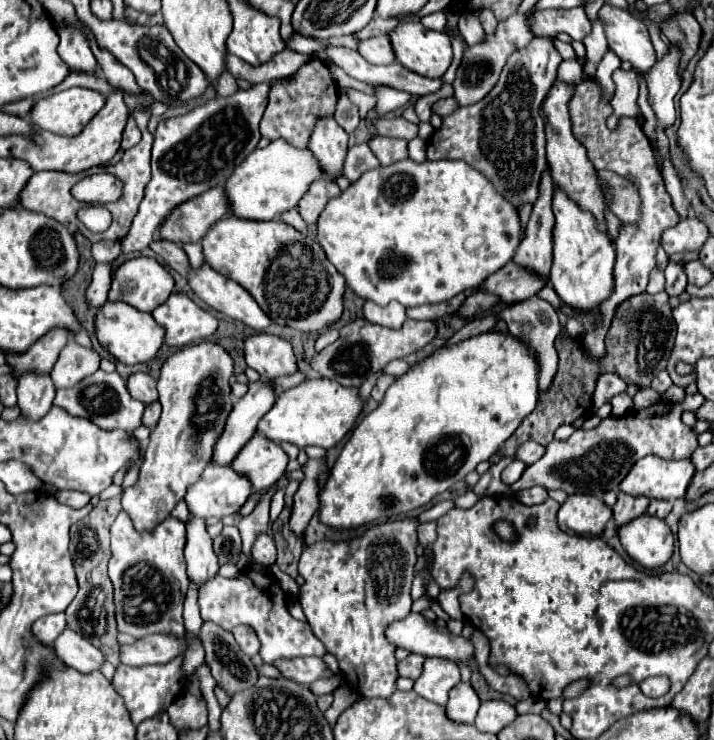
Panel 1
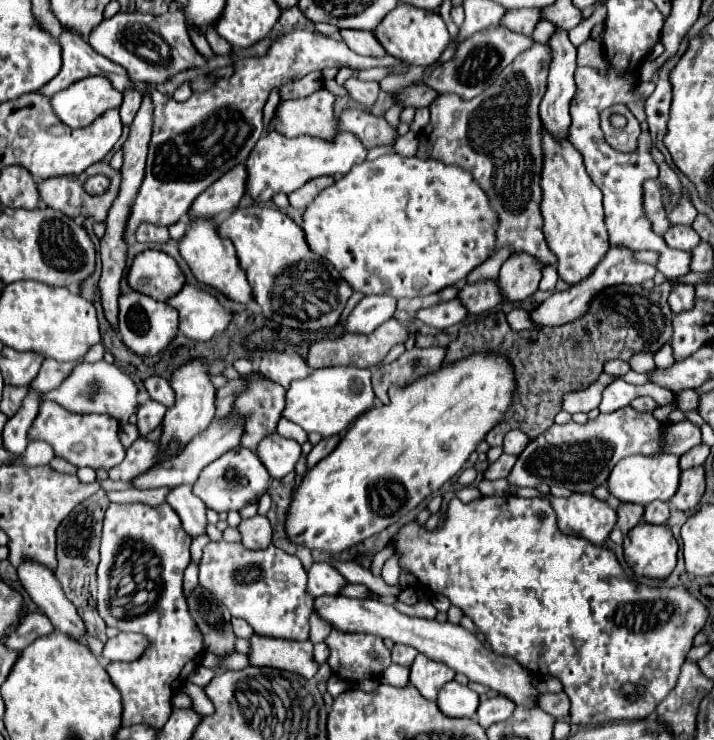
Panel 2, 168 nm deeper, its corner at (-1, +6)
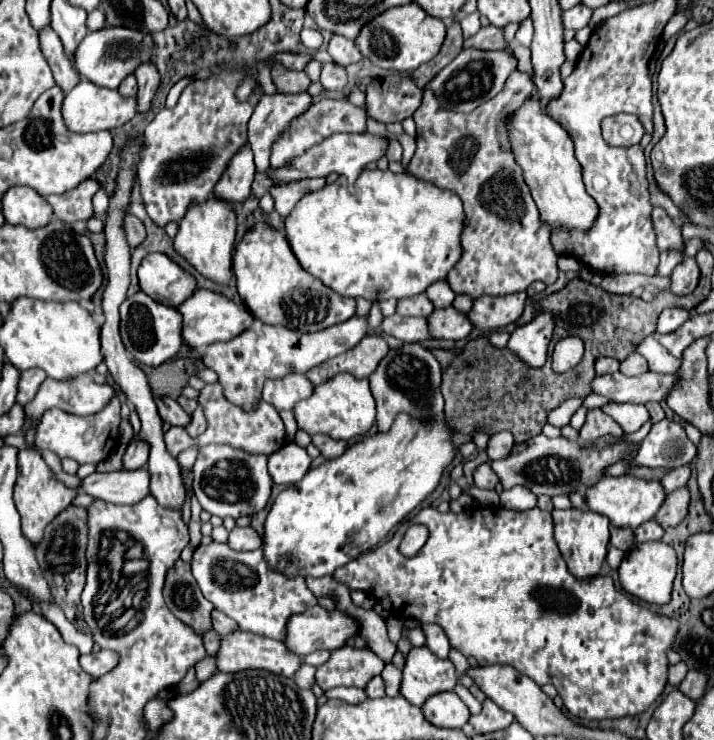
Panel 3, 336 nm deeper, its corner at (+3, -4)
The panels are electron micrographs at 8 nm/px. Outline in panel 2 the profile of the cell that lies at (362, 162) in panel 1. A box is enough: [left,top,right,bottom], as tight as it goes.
[246,132,368,202]

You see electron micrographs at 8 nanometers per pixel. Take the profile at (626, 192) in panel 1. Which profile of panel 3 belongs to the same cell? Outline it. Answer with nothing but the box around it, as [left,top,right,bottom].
[652,208,684,250]

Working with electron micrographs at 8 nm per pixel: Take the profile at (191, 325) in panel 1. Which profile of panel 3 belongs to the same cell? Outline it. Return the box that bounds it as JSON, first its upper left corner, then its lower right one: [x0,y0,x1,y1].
[178,288,254,348]

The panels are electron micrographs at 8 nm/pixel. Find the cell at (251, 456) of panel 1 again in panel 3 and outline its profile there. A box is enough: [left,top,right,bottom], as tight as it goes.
[268,444,312,484]

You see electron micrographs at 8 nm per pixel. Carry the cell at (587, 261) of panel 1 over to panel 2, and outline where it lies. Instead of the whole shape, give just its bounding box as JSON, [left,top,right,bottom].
[542,130,610,284]

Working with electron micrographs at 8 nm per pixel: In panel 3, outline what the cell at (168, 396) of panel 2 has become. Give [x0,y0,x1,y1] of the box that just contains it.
[156,398,192,428]

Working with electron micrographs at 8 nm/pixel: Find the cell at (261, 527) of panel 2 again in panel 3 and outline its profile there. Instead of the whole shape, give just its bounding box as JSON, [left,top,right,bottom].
[228,526,262,550]

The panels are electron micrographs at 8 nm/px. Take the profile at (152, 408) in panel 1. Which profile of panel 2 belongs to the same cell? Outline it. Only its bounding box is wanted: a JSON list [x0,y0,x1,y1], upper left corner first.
[136,400,166,436]

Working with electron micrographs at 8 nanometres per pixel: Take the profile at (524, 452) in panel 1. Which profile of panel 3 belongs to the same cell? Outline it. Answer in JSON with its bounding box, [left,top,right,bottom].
[486,432,514,460]

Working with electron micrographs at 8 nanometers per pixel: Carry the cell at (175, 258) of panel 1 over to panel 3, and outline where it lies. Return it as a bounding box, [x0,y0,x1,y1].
[122,214,146,248]

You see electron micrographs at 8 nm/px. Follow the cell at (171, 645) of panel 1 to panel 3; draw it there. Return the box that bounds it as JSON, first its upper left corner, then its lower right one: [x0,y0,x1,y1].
[80,650,118,678]

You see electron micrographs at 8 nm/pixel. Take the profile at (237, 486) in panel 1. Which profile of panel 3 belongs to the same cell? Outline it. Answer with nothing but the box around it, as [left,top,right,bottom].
[192,444,272,514]

